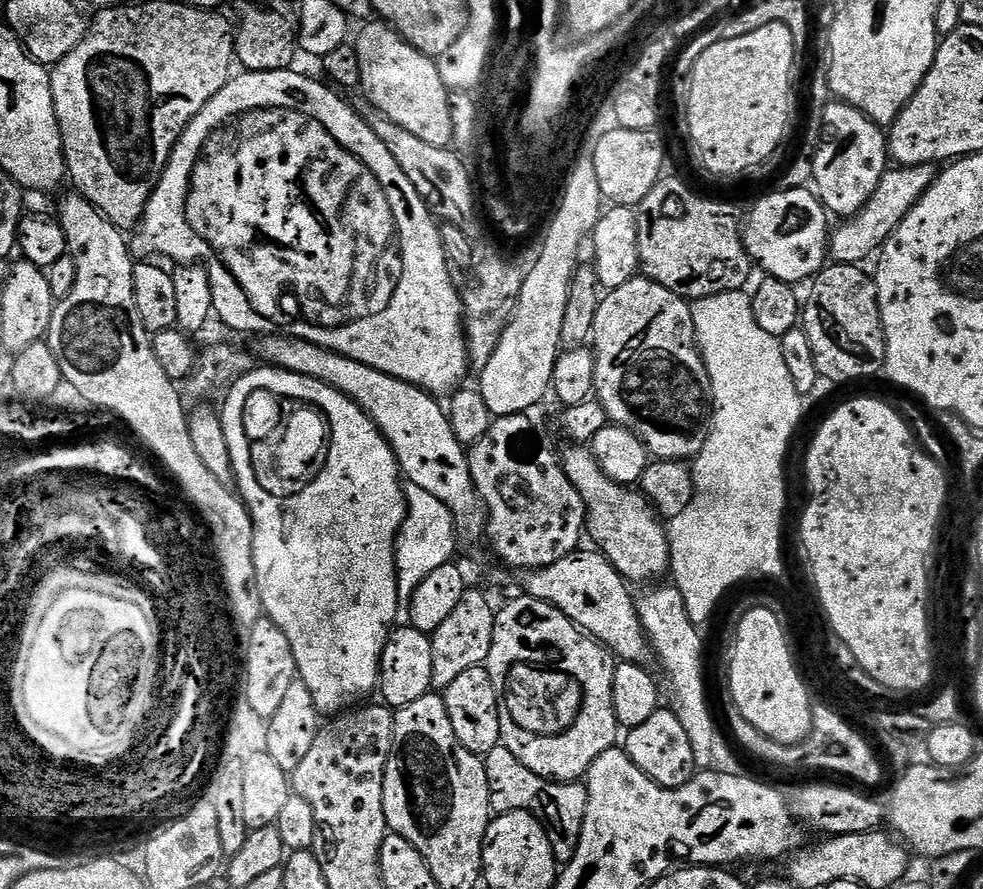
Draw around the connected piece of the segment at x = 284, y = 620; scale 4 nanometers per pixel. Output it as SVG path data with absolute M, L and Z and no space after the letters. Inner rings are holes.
M256 366L250 372L245 372L227 389L228 397L224 400L224 408L220 412L222 430L226 434L226 446L230 446L230 462L232 463L232 473L236 475L236 488L241 500L248 508L248 513L252 515L254 530L254 574L258 578L258 594L264 607L263 615L269 620L273 620L280 629L286 634L286 642L290 642L298 679L310 690L310 698L314 702L317 713L325 717L332 718L337 714L343 714L353 707L368 691L377 687L380 678L380 655L384 649L384 644L388 641L389 632L393 631L396 624L396 611L399 609L398 582L396 581L396 537L400 535L400 528L403 525L406 511L405 485L402 483L402 473L400 463L396 461L394 450L386 442L386 438L378 430L378 426L357 404L346 394L326 386L326 382L318 382L314 378L306 378L302 374L287 372L284 368L275 366ZM252 388L273 388L276 392L284 392L287 396L304 396L307 400L316 400L316 404L324 404L324 409L328 411L328 416L332 416L332 429L336 432L336 440L332 440L332 460L328 460L328 468L324 471L324 476L304 492L297 500L272 500L256 485L256 480L252 480L252 468L248 468L248 444L244 444L244 432L240 432L240 404L244 404L244 396L252 392Z

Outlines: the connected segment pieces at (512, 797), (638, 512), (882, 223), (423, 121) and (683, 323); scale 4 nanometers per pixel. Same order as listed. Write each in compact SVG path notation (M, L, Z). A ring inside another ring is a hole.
M503 746L490 750L483 757L486 770L486 782L490 786L490 802L493 813L513 812L522 810L529 812L546 830L550 838L550 850L554 850L557 865L569 864L578 850L578 842L582 838L582 822L586 818L588 790L580 782L557 782L547 780L534 770L526 770L514 754Z
M577 444L568 447L572 448L560 454L563 472L583 500L585 531L596 542L595 547L633 585L666 576L671 569L668 533L652 504L642 492L609 478L589 447Z
M910 164L892 166L878 182L878 190L864 203L864 208L856 216L849 216L843 221L840 229L830 236L830 256L837 264L859 265L868 255L883 248L884 243L894 234L894 230L910 214L912 207L926 194L933 180L938 175L938 168L933 164Z
M383 23L368 24L360 32L360 37L355 37L354 47L358 54L358 64L362 70L359 91L364 92L363 99L386 116L390 122L396 123L403 130L408 130L423 142L431 146L447 148L453 143L448 105L449 88L442 82L438 74L436 60L430 56L423 56L414 46L410 46L399 36L396 29Z
M638 274L626 282L626 286L611 289L601 299L596 308L590 347L596 354L594 396L611 423L634 433L656 460L687 461L700 455L704 439L708 436L706 425L710 420L712 383L704 359L700 357L700 349L696 346L692 304L689 301L666 290L666 286Z

